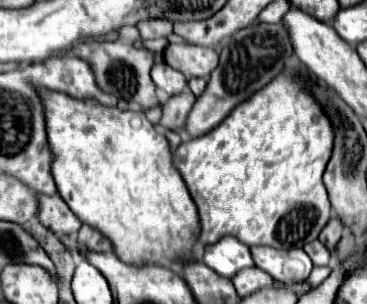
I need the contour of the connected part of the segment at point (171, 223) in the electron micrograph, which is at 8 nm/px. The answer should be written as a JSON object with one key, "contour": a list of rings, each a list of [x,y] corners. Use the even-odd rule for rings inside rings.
{"contour":[[[37,86],[37,96],[43,106],[49,150],[53,154],[51,172],[59,196],[71,212],[85,224],[97,226],[105,234],[123,262],[173,266],[177,258],[195,258],[191,248],[199,236],[197,208],[187,192],[187,186],[171,162],[167,138],[159,134],[145,114],[103,106],[93,98],[73,98],[43,86]]]}

